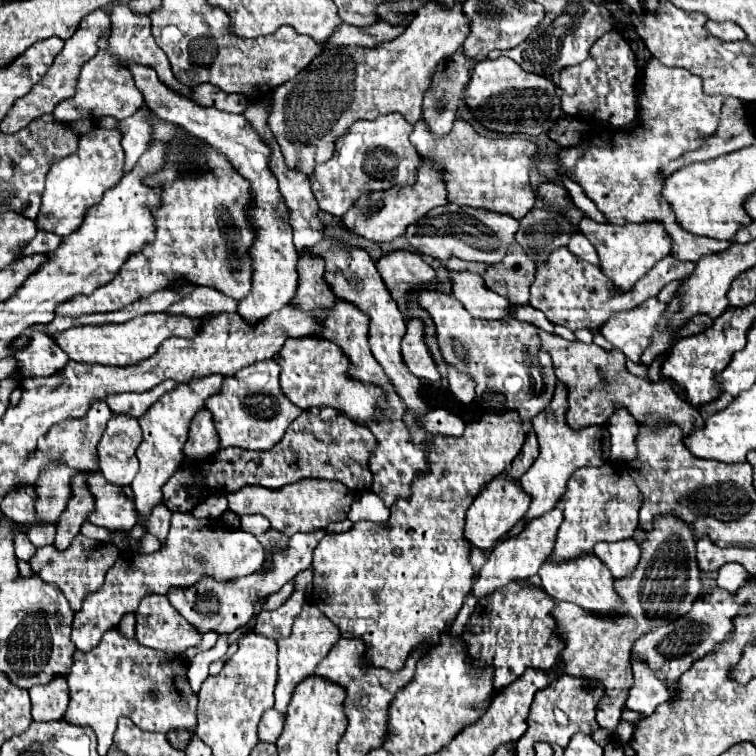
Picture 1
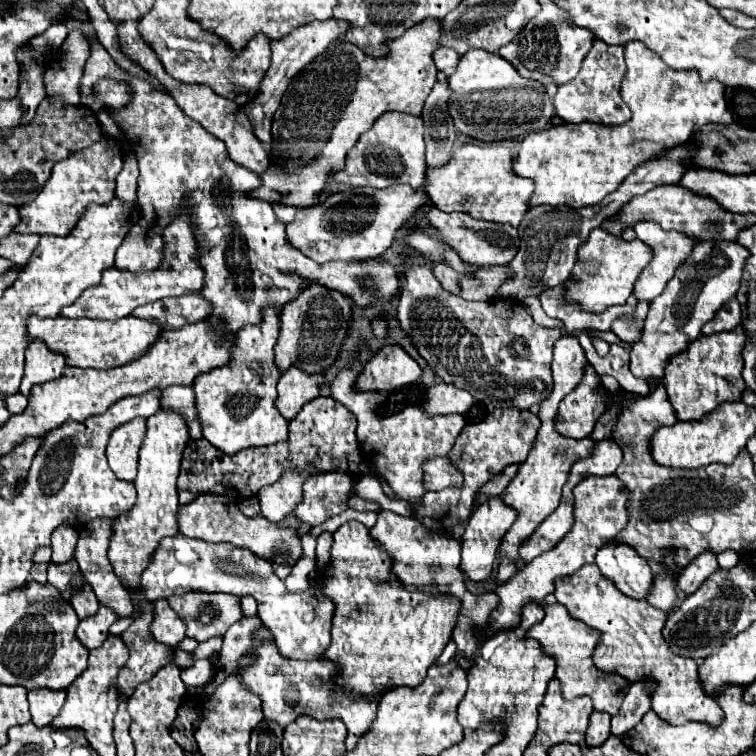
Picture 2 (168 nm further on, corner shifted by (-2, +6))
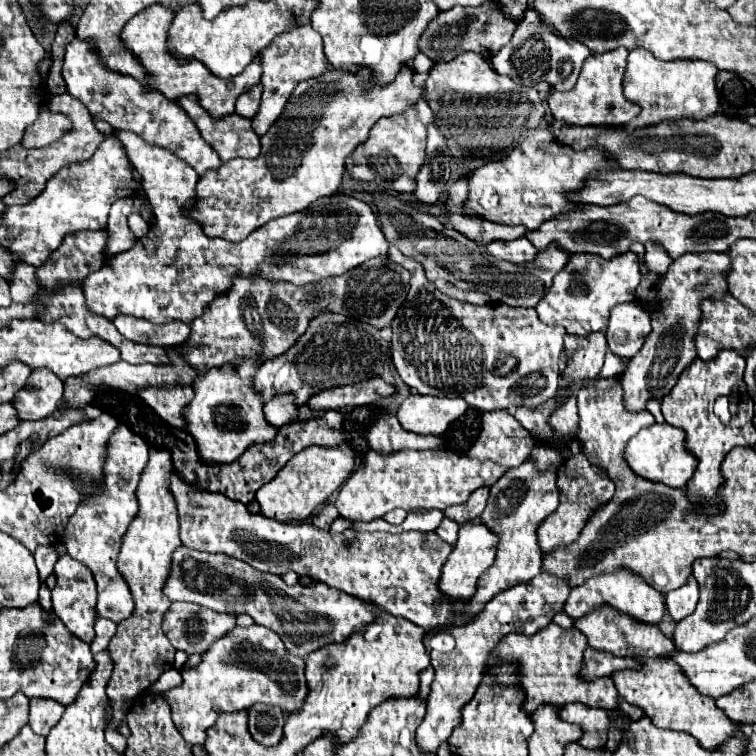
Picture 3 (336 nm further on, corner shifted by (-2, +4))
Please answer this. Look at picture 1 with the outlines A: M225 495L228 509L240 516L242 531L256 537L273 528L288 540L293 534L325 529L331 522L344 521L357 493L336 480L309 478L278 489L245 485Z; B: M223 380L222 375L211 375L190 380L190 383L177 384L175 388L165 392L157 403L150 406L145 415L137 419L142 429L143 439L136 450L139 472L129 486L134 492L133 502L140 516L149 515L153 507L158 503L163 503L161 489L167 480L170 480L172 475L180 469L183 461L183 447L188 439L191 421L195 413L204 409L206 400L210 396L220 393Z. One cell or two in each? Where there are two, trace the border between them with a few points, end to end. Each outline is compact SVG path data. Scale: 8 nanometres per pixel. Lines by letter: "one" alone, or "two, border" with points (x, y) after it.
A: two, border (240, 517), (261, 514), (266, 518), (271, 527)
B: one

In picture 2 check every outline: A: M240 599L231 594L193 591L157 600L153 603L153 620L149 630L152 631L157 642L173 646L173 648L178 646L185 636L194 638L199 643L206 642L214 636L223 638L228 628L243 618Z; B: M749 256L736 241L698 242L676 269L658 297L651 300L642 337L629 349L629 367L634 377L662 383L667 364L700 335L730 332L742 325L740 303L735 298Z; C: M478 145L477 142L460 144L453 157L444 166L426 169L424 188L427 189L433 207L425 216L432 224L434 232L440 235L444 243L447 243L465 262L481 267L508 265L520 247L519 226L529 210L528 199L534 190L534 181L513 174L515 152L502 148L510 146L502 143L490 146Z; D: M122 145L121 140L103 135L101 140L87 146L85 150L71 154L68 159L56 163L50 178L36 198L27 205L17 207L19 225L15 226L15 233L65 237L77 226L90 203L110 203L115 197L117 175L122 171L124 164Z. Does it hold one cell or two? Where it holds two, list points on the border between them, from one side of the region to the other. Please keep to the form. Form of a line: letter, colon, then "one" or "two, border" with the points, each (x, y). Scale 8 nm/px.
A: two, border (167, 599), (169, 607), (183, 623), (185, 635)
B: two, border (734, 298), (728, 299), (700, 328), (701, 334)
C: two, border (433, 207), (435, 206), (447, 212), (464, 211), (474, 218), (508, 223), (518, 229)
D: one

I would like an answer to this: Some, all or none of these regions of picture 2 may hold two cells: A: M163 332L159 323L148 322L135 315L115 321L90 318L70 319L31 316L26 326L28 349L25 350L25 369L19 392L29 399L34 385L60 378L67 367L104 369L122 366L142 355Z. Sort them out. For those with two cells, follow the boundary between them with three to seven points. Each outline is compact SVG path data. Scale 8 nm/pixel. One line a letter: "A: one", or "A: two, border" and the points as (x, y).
A: two, border (29, 341), (39, 339), (49, 349), (61, 354), (67, 366)

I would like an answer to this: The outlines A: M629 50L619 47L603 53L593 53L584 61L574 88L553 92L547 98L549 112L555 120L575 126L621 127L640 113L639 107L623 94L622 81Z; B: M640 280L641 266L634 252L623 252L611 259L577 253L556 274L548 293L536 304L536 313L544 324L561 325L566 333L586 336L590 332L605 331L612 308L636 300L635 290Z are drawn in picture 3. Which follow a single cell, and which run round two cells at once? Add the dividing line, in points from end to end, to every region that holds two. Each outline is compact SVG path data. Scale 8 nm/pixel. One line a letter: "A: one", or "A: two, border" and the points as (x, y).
A: one
B: one

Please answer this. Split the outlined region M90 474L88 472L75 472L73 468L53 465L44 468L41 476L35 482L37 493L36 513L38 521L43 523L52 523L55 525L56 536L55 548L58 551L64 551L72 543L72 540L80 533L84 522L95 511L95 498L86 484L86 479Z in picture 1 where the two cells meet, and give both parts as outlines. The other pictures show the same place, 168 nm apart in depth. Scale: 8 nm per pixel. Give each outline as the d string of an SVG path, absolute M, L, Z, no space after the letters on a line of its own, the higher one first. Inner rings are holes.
M53 465L44 468L35 482L38 521L56 524L71 496L73 468Z
M77 471L71 481L71 496L64 507L62 515L55 524L56 536L55 548L64 551L72 543L72 540L80 533L84 522L95 511L95 498L86 484L88 472Z

